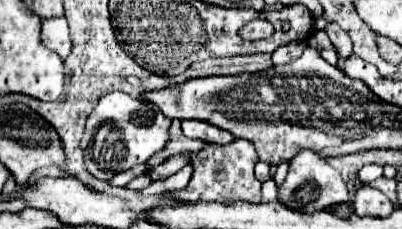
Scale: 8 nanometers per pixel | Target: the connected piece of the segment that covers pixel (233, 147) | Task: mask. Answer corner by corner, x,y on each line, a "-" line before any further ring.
238,139
230,143
230,147
218,147
212,143
204,143
198,153
190,153
192,179
182,191
170,193
168,199
154,203
152,207
178,207
178,205
194,205
194,203
224,203
232,205
236,201
244,203
260,203
260,183
254,177
254,165
258,163
256,149
250,141

